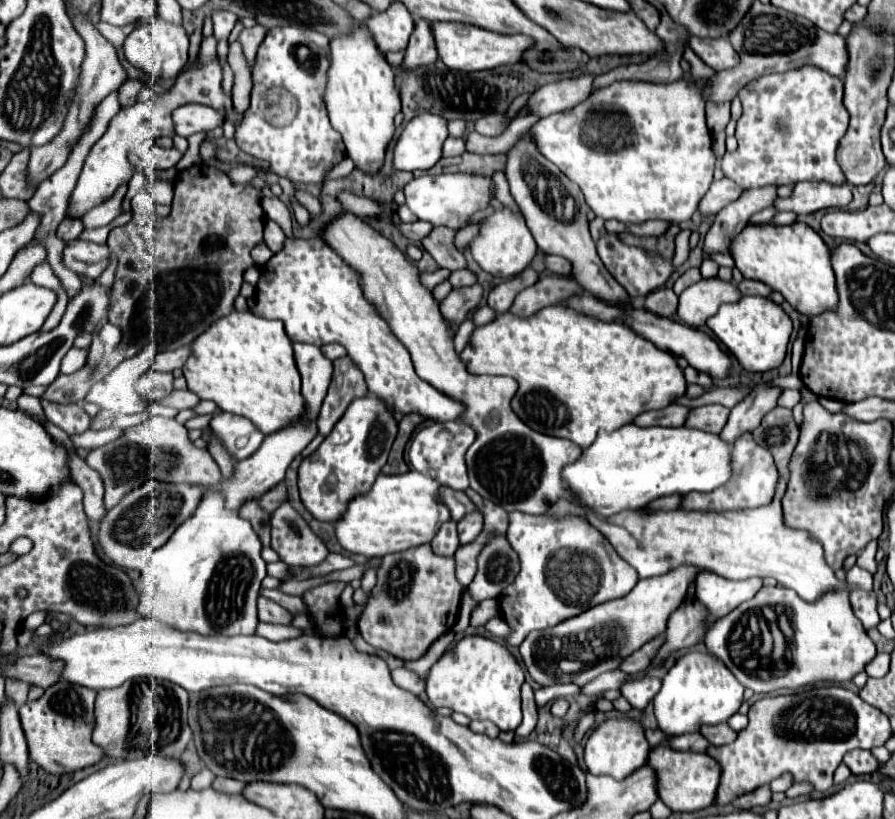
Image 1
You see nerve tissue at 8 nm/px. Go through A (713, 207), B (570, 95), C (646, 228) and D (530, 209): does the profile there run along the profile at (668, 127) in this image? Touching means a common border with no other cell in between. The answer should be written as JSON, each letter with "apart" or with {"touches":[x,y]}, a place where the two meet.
{"A":{"touches":[704,195]},"B":{"touches":[569,108]},"C":{"touches":[649,219]},"D":{"touches":[559,169]}}

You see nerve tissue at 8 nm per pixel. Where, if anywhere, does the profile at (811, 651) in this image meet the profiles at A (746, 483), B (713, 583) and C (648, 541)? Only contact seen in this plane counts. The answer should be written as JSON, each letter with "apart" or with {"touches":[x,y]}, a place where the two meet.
{"A":"apart","B":{"touches":[737,606]},"C":{"touches":[809,600]}}

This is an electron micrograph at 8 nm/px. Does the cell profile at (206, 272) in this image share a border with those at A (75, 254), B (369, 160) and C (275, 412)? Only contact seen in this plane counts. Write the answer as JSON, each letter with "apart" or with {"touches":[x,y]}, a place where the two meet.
{"A":{"touches":[109,249]},"B":"apart","C":{"touches":[210,325]}}

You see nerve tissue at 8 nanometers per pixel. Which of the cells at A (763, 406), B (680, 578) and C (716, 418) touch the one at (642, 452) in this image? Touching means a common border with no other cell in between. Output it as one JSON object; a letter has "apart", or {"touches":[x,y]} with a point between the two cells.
{"A":{"touches":[724,440]},"B":"apart","C":{"touches":[701,429]}}

